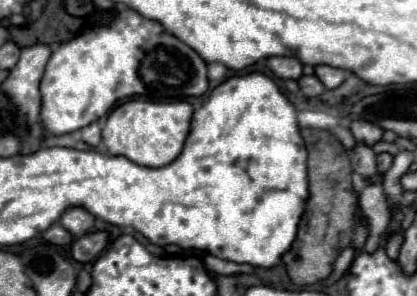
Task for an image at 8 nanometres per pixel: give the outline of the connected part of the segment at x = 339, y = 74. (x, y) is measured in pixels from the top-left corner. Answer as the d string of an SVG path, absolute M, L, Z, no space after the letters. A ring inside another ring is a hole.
M316 66L316 76L326 88L338 88L346 76L346 70L342 68L332 68L332 66Z

